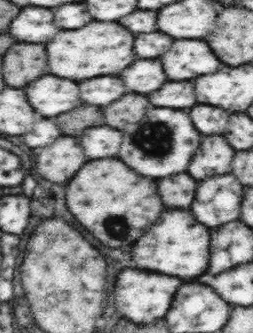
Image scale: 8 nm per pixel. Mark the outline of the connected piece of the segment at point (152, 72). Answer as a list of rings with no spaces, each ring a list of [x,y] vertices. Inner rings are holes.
[[[136,60],[132,66],[122,70],[120,78],[126,86],[126,92],[138,94],[150,94],[168,80],[162,70],[162,62],[158,60]]]

